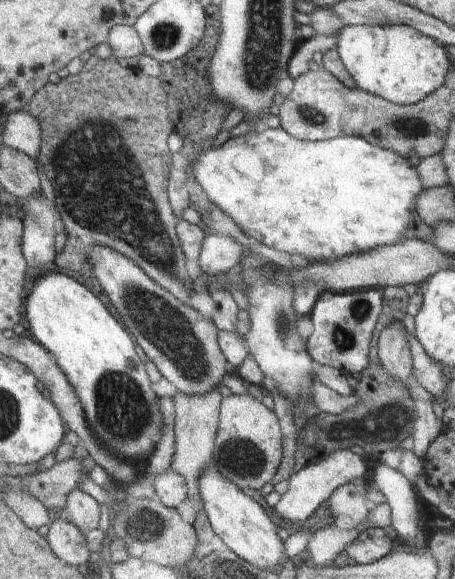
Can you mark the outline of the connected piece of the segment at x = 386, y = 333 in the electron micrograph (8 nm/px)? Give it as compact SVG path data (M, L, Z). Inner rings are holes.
M399 317L382 328L377 340L377 356L379 364L390 377L407 384L412 378L412 368L405 333Z

